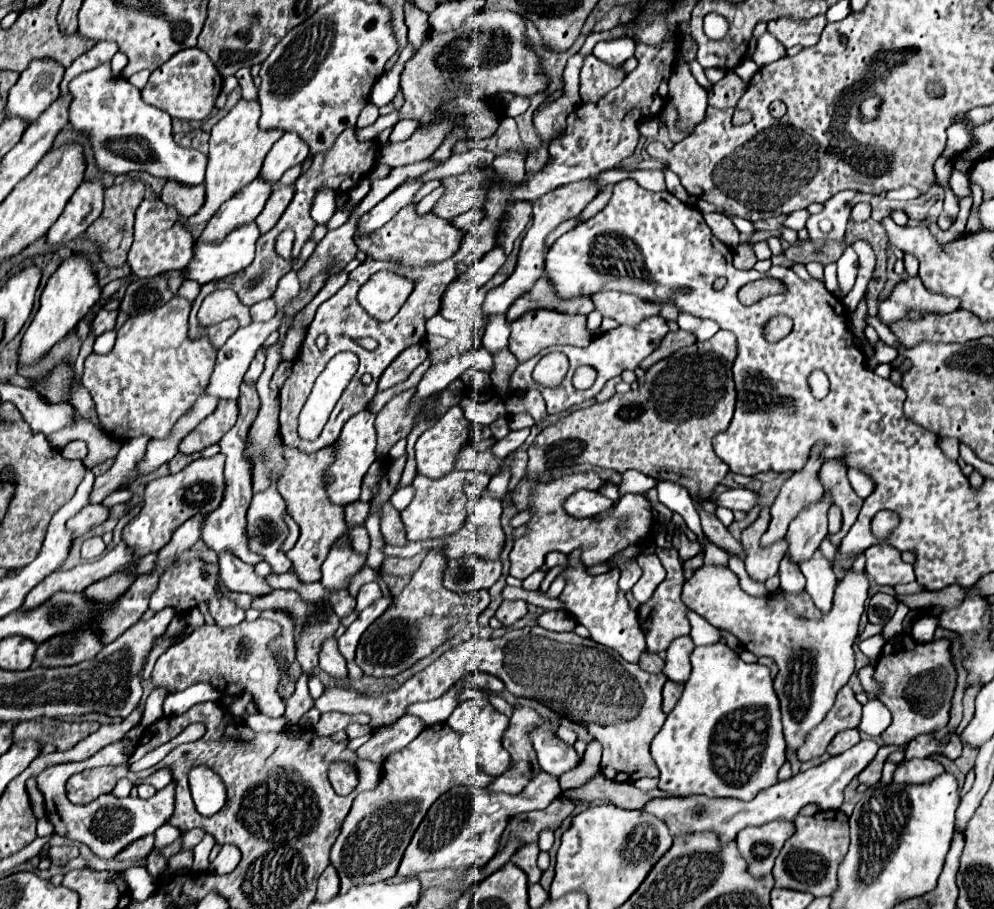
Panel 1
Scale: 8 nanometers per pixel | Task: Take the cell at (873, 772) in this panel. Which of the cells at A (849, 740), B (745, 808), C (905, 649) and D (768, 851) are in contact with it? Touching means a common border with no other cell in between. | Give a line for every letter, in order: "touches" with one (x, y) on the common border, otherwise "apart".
A: apart
B: touches (870, 762)
C: touches (896, 744)
D: apart

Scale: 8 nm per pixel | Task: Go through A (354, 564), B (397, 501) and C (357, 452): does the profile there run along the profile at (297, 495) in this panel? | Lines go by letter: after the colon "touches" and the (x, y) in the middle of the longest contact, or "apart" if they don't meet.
A: touches (322, 564)
B: apart
C: touches (326, 480)

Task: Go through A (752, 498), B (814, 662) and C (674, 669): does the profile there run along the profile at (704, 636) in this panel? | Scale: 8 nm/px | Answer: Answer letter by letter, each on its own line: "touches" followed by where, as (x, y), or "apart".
A: apart
B: touches (706, 619)
C: touches (692, 640)

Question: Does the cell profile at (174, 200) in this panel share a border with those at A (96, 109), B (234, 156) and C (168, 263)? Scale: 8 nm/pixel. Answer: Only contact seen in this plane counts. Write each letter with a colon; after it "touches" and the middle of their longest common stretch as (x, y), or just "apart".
A: touches (183, 183)
B: touches (201, 203)
C: touches (169, 205)

